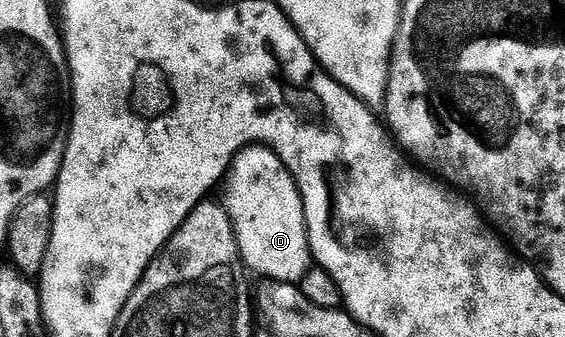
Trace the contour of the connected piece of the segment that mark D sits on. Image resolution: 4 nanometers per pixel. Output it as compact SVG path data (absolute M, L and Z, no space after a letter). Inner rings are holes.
M265 145L245 147L230 166L225 187L224 206L234 222L241 262L275 283L301 281L312 266L304 205L296 181L276 152Z

